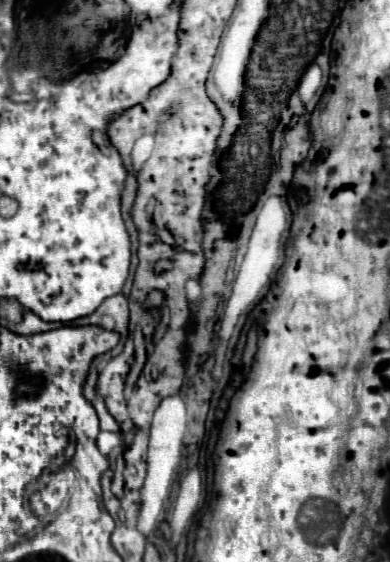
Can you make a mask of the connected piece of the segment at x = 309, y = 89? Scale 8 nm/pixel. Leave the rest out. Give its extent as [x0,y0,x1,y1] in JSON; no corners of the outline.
[299,64,321,104]

